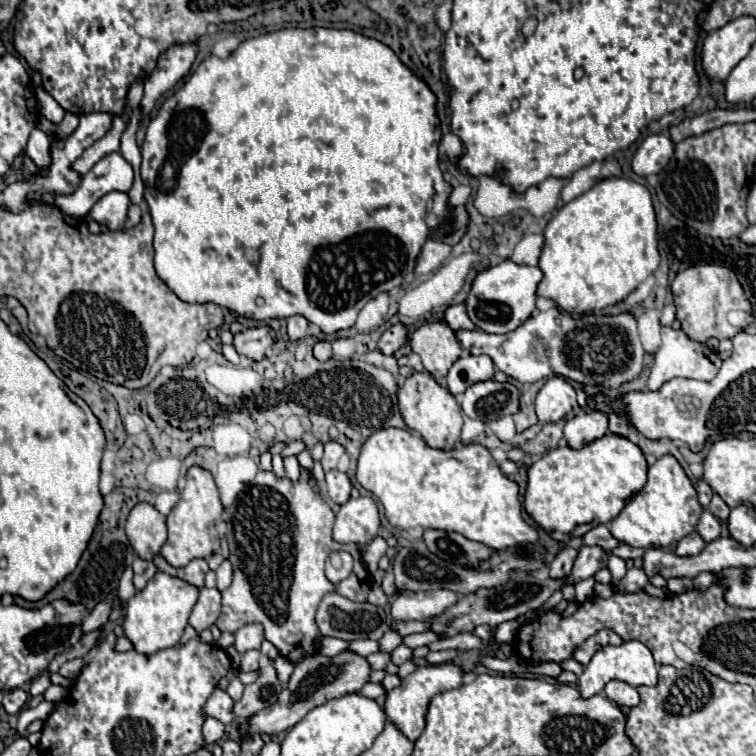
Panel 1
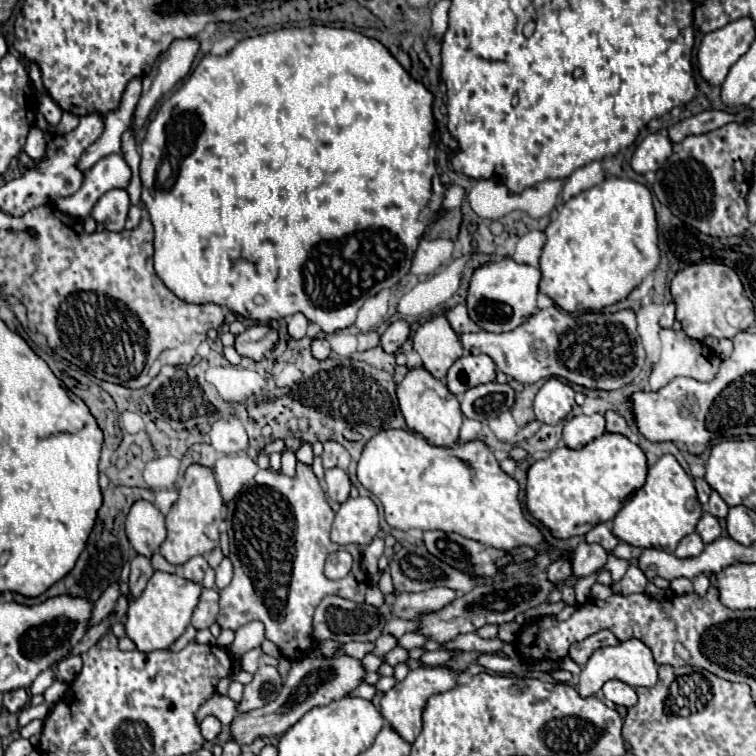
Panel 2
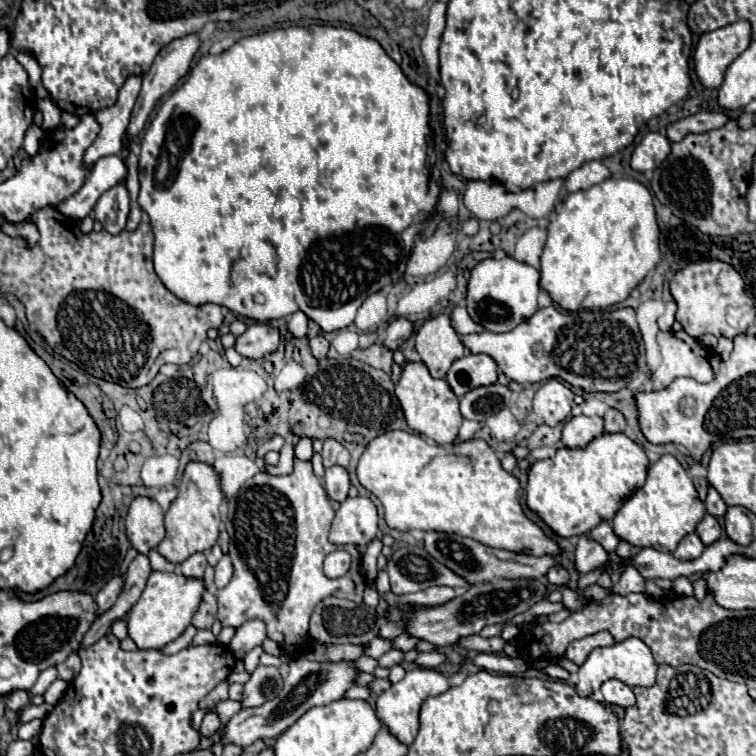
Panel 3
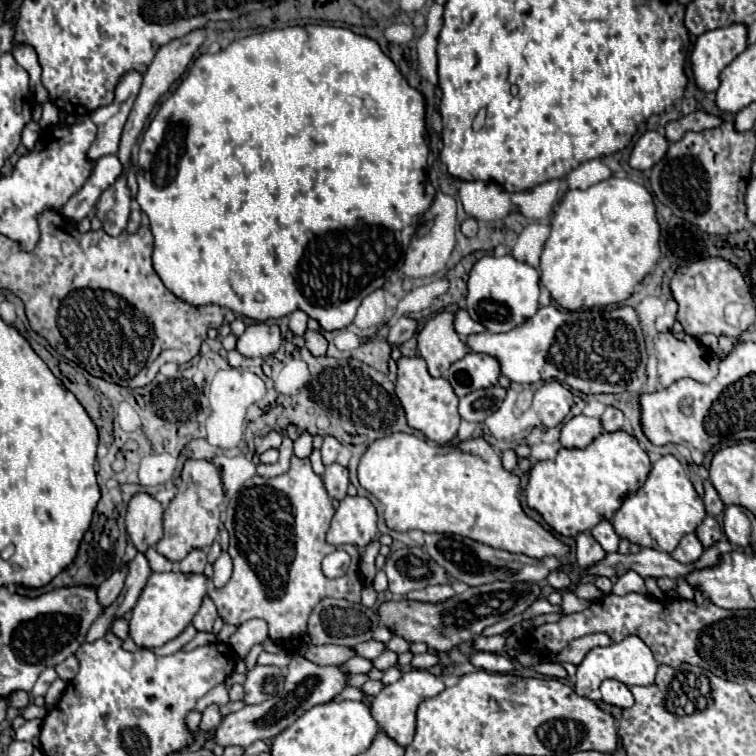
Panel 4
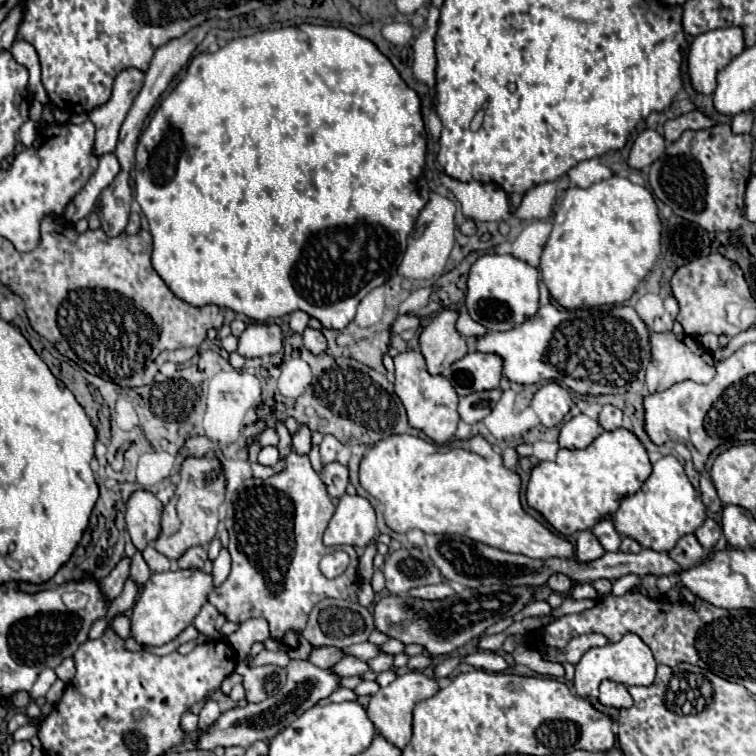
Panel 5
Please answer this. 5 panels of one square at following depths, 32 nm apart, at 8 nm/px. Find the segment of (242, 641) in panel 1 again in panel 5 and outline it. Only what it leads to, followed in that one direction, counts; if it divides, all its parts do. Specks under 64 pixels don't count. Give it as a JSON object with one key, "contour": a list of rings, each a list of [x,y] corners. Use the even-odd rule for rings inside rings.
{"contour":[[[252,618],[240,624],[240,628],[228,636],[230,646],[236,650],[238,658],[244,660],[252,648],[254,642],[264,642],[270,638],[270,628],[264,618]]]}

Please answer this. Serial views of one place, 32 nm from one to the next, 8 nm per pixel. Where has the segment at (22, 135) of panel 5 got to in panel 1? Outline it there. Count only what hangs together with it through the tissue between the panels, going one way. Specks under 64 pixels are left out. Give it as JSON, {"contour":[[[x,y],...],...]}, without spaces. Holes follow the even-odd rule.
{"contour":[[[40,128],[32,130],[32,134],[28,138],[28,144],[26,144],[26,154],[40,168],[44,168],[44,166],[50,164],[50,140],[48,140],[48,136]]]}

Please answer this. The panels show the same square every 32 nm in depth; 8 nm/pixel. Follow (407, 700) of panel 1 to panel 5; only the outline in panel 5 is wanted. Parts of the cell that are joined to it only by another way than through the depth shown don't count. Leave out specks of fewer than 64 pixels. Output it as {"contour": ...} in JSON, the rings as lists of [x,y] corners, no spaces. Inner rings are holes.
{"contour":[[[408,672],[404,676],[398,676],[386,688],[380,688],[376,694],[372,694],[370,702],[366,706],[366,712],[368,712],[368,718],[372,720],[376,732],[382,738],[386,738],[392,746],[402,750],[412,736],[412,708],[414,708],[414,704],[434,696],[436,692],[438,692],[436,678],[426,676],[422,672]]]}

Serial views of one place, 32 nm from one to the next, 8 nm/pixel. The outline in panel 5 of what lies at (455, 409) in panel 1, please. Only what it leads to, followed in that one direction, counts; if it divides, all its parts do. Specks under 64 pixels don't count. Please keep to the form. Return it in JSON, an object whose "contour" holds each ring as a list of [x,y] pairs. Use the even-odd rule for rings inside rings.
{"contour":[[[406,350],[394,356],[394,368],[396,368],[396,380],[394,380],[394,392],[400,396],[410,426],[418,426],[428,438],[432,438],[436,444],[446,444],[460,422],[458,416],[458,394],[452,388],[452,384],[444,376],[432,376],[426,370],[424,356],[418,350]]]}

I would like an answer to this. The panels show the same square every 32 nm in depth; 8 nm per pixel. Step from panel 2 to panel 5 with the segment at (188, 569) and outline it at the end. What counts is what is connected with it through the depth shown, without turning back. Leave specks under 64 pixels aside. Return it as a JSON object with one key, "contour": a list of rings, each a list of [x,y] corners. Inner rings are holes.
{"contour":[[[192,546],[188,548],[176,562],[180,568],[204,568],[204,560],[208,558],[206,550],[202,546]]]}

